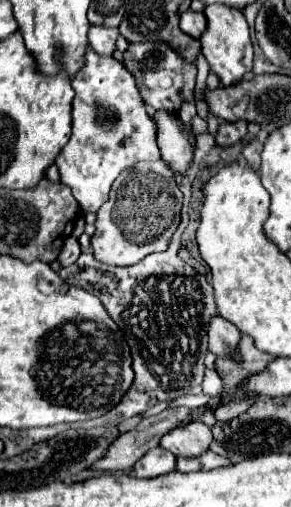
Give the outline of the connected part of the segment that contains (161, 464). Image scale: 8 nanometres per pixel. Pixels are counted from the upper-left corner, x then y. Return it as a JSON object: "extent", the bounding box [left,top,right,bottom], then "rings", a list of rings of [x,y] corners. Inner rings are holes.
{"extent":[133,446,175,478],"rings":[[[157,446],[155,450],[149,450],[141,460],[137,460],[135,470],[133,474],[137,474],[139,478],[157,478],[169,474],[175,470],[175,456],[165,448]]]}

